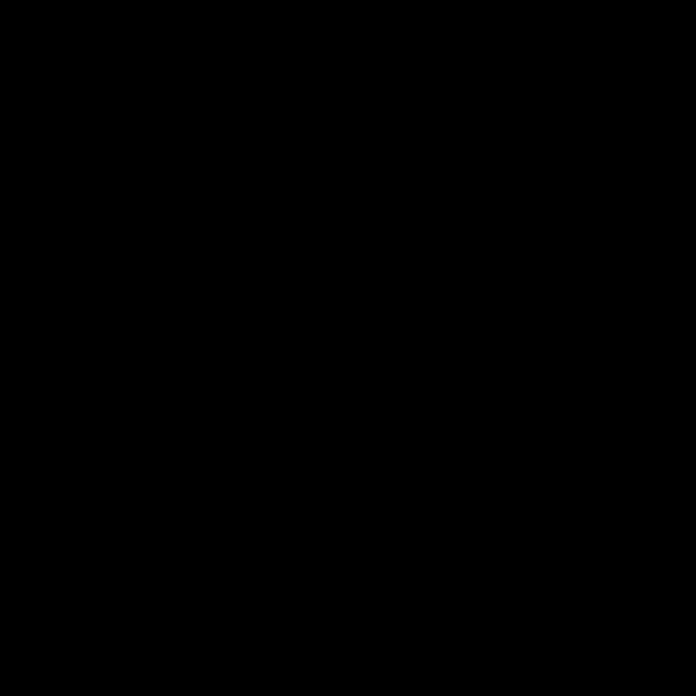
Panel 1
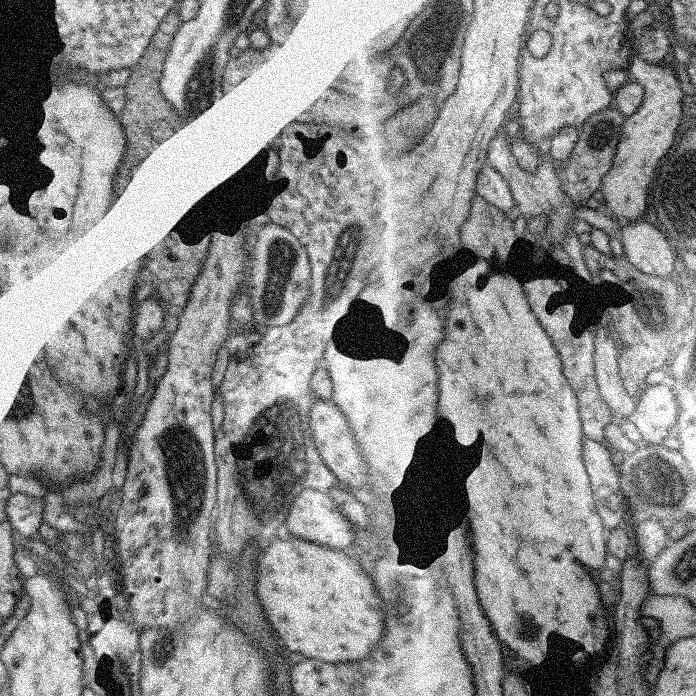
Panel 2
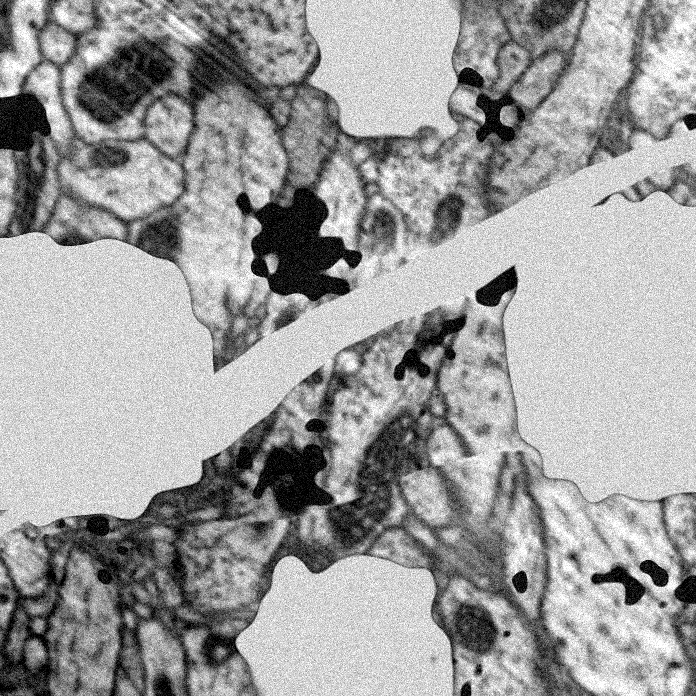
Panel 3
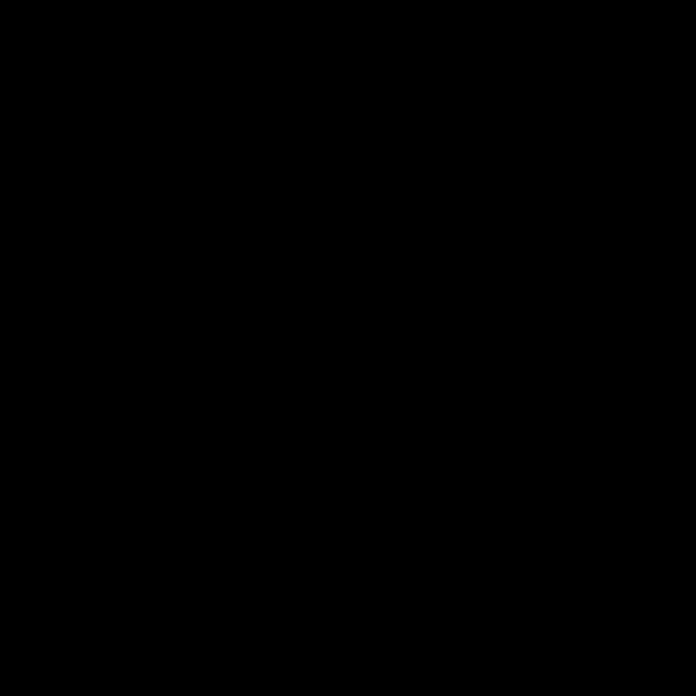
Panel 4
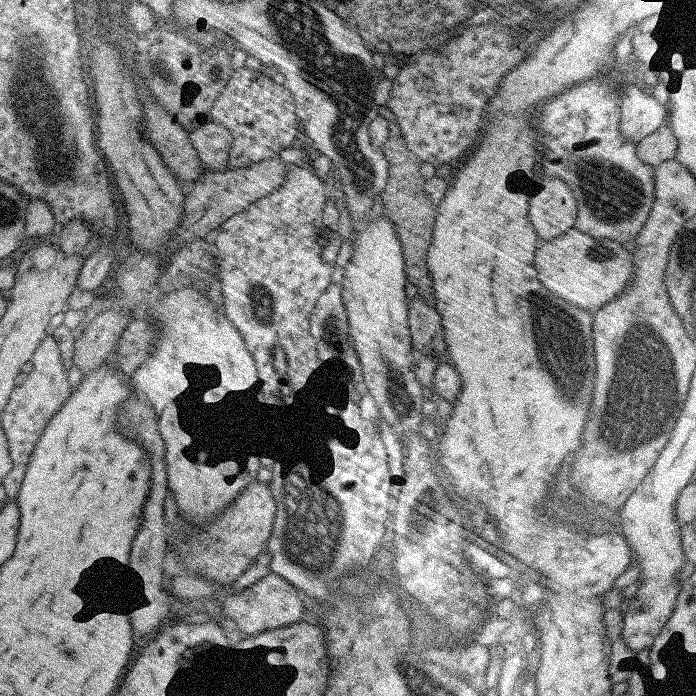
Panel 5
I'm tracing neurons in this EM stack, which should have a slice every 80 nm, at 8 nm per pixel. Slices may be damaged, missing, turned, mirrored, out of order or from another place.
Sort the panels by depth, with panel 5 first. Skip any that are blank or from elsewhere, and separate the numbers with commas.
5, 3, 2

